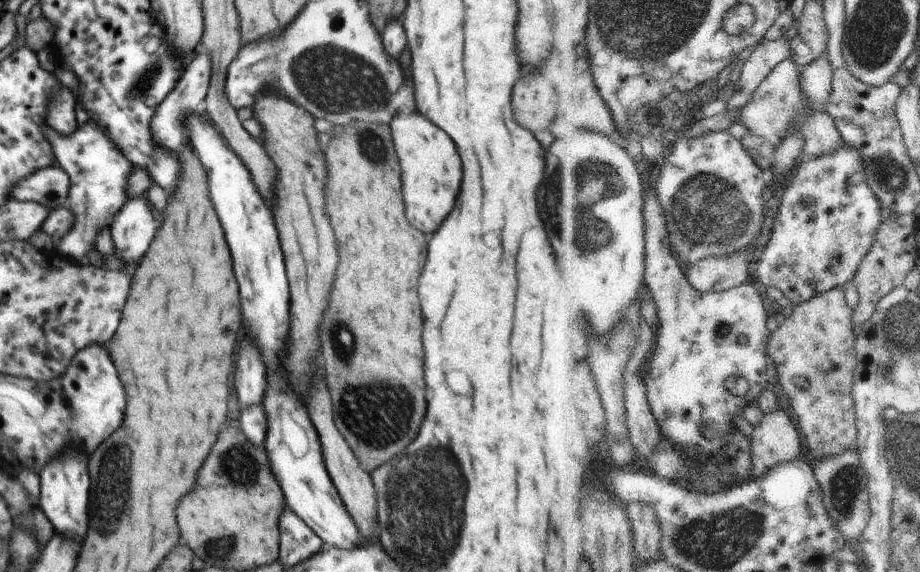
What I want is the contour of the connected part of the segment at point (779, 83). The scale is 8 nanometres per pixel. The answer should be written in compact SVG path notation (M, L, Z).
M792 58L786 59L756 90L752 100L741 110L737 123L746 126L753 135L771 140L778 146L786 135L800 129L807 138L807 159L836 154L847 142L838 128L834 115L816 111L803 91L803 68Z

